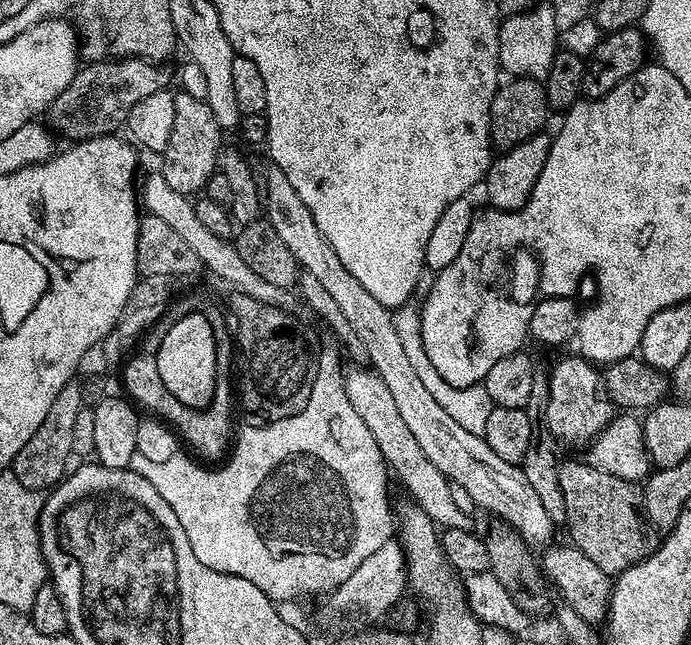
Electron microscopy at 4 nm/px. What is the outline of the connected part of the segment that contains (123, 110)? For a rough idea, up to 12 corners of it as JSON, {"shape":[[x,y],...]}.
{"shape":[[150,60],[88,62],[46,116],[68,142],[110,136],[163,89]]}

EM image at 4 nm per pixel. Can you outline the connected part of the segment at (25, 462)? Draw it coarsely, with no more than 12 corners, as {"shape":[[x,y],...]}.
{"shape":[[73,382],[12,460],[22,486],[51,490],[70,468],[85,407]]}

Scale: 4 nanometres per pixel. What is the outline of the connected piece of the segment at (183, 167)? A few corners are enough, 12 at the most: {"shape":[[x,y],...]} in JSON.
{"shape":[[177,91],[162,153],[166,183],[203,193],[222,129],[205,100]]}

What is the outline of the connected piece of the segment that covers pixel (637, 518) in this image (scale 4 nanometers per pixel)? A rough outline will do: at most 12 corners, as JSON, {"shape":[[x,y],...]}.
{"shape":[[583,459],[557,474],[571,543],[615,578],[648,555],[642,492]]}

